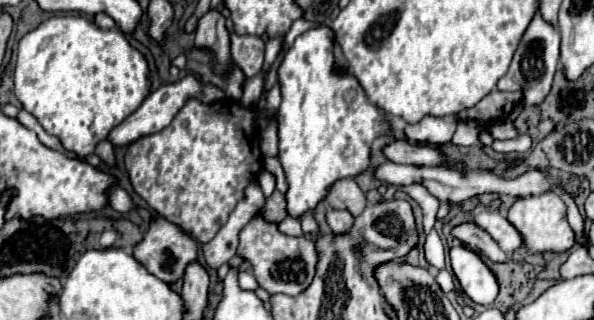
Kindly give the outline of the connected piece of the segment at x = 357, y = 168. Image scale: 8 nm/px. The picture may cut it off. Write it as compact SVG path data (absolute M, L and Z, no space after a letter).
M321 25L305 31L285 53L277 75L281 83L281 107L277 111L279 123L279 161L287 177L287 215L299 219L311 213L331 191L333 183L347 177L361 175L371 163L371 143L383 135L391 135L391 127L383 113L367 101L367 95L353 73L337 71L335 67L335 33Z

